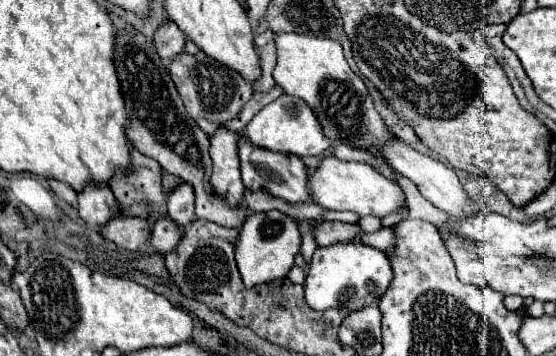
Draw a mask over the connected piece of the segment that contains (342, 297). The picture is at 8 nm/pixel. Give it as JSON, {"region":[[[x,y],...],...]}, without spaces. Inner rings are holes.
{"region":[[[339,242],[333,246],[317,248],[307,270],[305,282],[305,296],[307,304],[315,310],[327,308],[347,308],[347,310],[361,310],[379,302],[379,298],[387,292],[393,280],[391,262],[385,252],[365,246],[361,242]]]}

